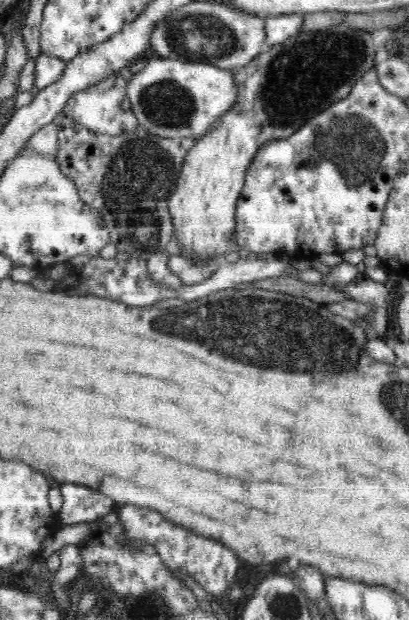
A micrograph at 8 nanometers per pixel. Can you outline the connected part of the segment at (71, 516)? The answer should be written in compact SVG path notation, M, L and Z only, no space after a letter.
M62 482L59 486L63 506L58 513L64 525L91 522L112 513L117 503L112 498L78 484Z

